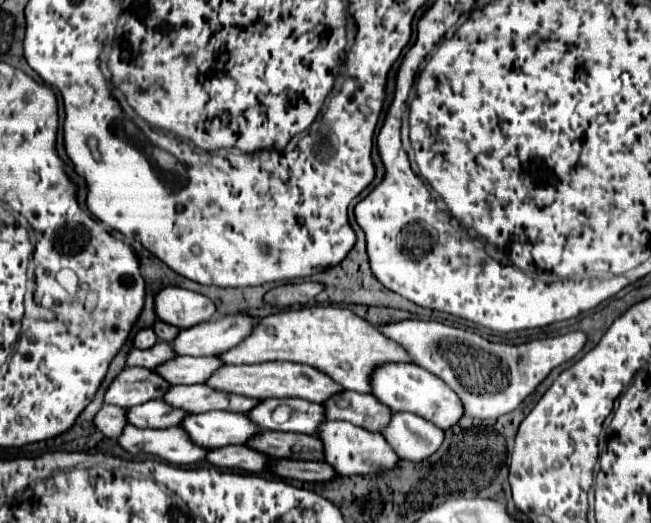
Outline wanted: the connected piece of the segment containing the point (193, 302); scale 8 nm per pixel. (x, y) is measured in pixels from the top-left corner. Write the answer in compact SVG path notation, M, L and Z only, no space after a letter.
M165 287L155 297L155 313L167 323L179 329L187 329L209 321L215 313L215 305L209 297L189 289Z

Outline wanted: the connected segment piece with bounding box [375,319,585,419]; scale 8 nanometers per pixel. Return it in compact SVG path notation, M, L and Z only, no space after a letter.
M399 321L375 325L385 337L403 345L411 353L411 361L443 379L463 401L463 413L475 419L497 419L513 409L535 391L535 387L557 365L573 359L585 345L579 331L529 341L523 345L491 343L471 329L457 329L437 321Z

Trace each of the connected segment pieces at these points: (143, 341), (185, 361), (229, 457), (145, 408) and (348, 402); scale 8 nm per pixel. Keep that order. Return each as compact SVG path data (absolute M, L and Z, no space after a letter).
M151 327L139 329L137 335L133 337L133 345L135 345L137 349L149 349L149 347L153 347L155 343L157 343L157 335L153 333Z
M175 357L171 363L157 365L155 371L163 373L171 385L191 385L191 383L203 383L211 377L215 369L219 369L221 363L217 357Z
M229 445L223 449L211 449L207 451L205 461L213 467L221 469L241 469L249 473L261 473L267 467L267 455L253 451L245 445Z
M149 401L143 405L135 405L135 409L127 409L127 423L137 427L161 429L161 427L179 425L179 421L185 415L187 415L185 411L173 409L163 401Z
M357 391L337 393L335 397L331 397L323 403L323 409L327 413L327 419L349 421L367 431L381 429L391 417L389 407L375 401L373 395L357 393Z

